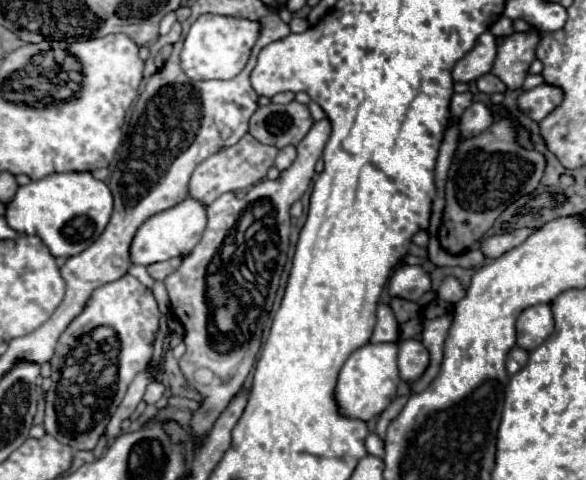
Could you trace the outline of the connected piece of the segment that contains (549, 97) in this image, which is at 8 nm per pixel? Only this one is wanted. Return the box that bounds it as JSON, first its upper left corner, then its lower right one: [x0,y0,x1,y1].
[519,83,563,121]

